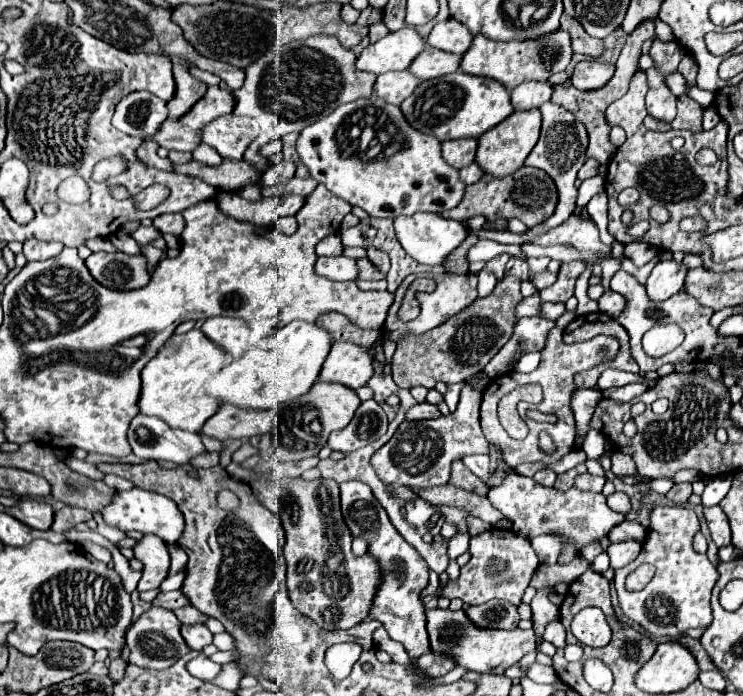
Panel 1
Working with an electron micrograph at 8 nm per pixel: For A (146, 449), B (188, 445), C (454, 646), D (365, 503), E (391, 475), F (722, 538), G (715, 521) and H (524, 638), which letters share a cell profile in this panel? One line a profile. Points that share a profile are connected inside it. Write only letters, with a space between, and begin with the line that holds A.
A B
C H
D
E
F G

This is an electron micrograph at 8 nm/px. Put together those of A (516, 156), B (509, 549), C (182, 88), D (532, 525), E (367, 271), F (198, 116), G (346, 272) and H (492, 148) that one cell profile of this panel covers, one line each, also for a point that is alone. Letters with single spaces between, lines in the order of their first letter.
A H
B
C
D
E
F
G

